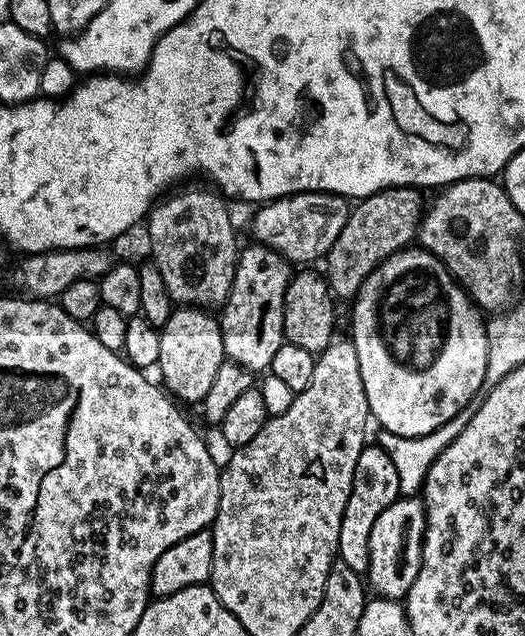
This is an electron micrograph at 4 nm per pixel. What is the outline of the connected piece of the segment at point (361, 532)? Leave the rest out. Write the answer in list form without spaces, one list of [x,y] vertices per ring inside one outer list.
[[[366,445],[359,453],[359,461],[355,465],[353,488],[347,501],[345,516],[339,529],[337,549],[340,562],[351,565],[351,569],[362,573],[369,569],[369,542],[371,531],[375,529],[375,521],[401,495],[398,470],[391,457],[378,445]]]

